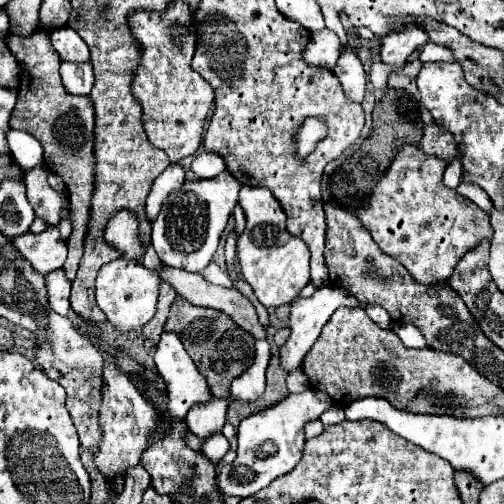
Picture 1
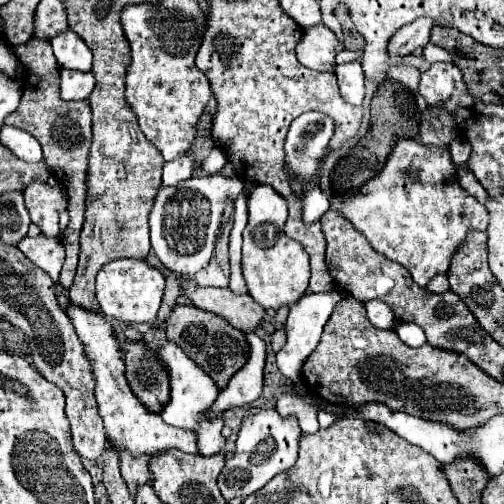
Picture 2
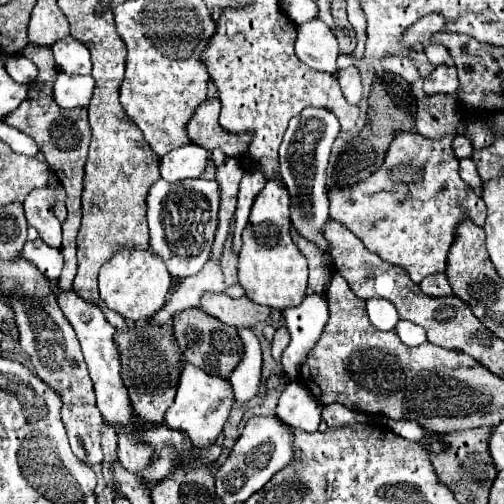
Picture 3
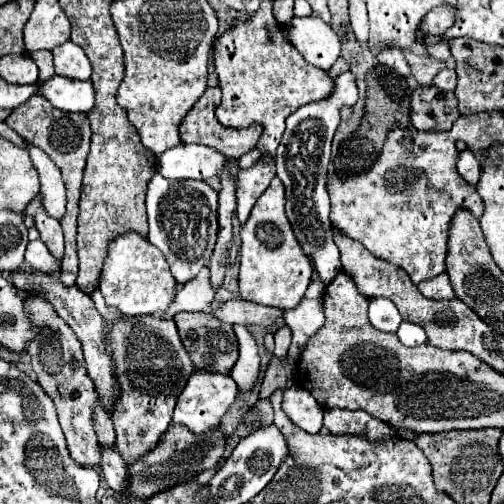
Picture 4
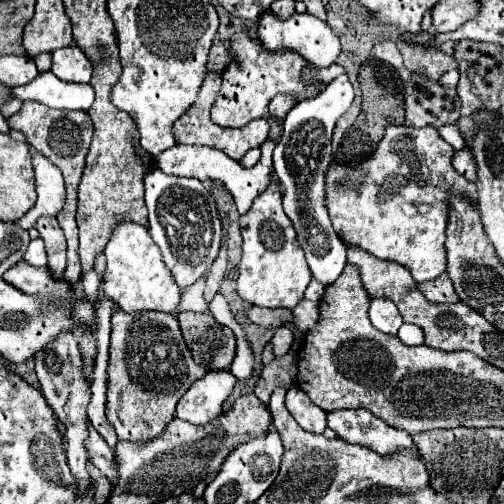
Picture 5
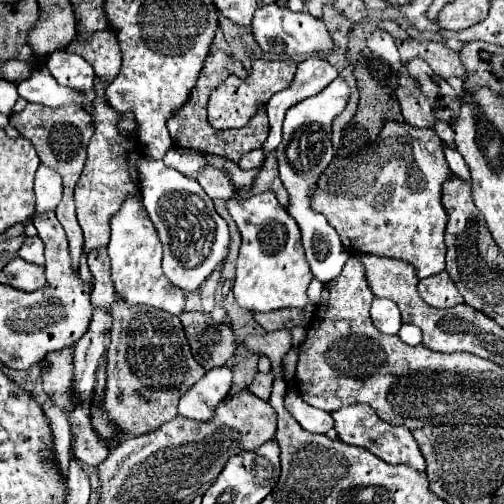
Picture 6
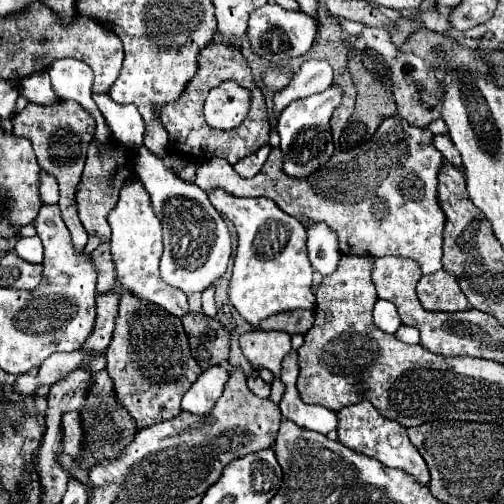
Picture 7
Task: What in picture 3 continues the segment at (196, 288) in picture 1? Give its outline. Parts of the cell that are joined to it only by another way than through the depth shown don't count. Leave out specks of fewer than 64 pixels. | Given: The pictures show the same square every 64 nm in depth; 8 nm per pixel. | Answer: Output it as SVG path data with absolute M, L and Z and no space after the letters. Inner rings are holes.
M224 292L206 294L200 308L204 312L210 312L210 316L218 318L220 322L236 328L252 328L258 320L266 320L270 316L268 306L260 306L246 296L230 298Z

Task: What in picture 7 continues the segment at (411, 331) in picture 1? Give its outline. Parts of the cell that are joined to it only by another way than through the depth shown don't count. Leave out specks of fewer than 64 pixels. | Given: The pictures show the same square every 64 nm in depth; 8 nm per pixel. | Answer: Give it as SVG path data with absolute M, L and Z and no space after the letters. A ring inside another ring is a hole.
M400 326L394 334L400 342L406 342L406 344L418 344L420 342L420 336L418 336L418 330L412 328L412 326Z

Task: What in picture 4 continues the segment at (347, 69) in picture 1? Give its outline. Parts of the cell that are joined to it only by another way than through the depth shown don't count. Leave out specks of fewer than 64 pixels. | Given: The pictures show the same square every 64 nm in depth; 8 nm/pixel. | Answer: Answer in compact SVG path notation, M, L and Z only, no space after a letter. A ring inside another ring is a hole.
M344 72L334 80L332 96L300 106L292 116L286 118L284 138L276 150L276 176L286 188L286 216L294 228L294 234L304 250L304 254L314 264L314 270L322 282L330 282L340 270L340 250L334 246L332 224L328 220L330 200L326 192L328 164L330 164L330 144L338 126L322 126L322 116L328 122L340 120L342 106L354 106L358 100L358 88L354 84L354 74Z

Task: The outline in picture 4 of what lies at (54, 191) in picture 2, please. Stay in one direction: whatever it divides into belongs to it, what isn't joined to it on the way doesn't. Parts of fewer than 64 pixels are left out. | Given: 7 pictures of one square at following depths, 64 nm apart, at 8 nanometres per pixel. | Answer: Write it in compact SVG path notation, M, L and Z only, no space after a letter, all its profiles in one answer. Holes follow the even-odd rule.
M34 198L28 204L26 214L32 214L36 218L36 228L40 232L42 242L48 246L48 250L52 252L52 256L56 256L58 260L62 260L62 256L64 256L64 236L62 236L60 222L44 212L44 208L40 204L40 198Z

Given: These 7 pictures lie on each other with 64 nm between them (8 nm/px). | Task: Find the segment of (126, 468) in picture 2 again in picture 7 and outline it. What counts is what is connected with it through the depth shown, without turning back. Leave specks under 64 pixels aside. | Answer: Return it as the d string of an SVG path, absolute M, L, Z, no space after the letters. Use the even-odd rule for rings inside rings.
M124 292L120 296L116 330L106 350L106 358L106 370L114 380L118 402L132 414L138 430L172 420L182 410L182 396L202 374L190 354L182 320L170 312L164 312L164 308L156 308L156 304L148 304L146 300L132 296L132 292Z

